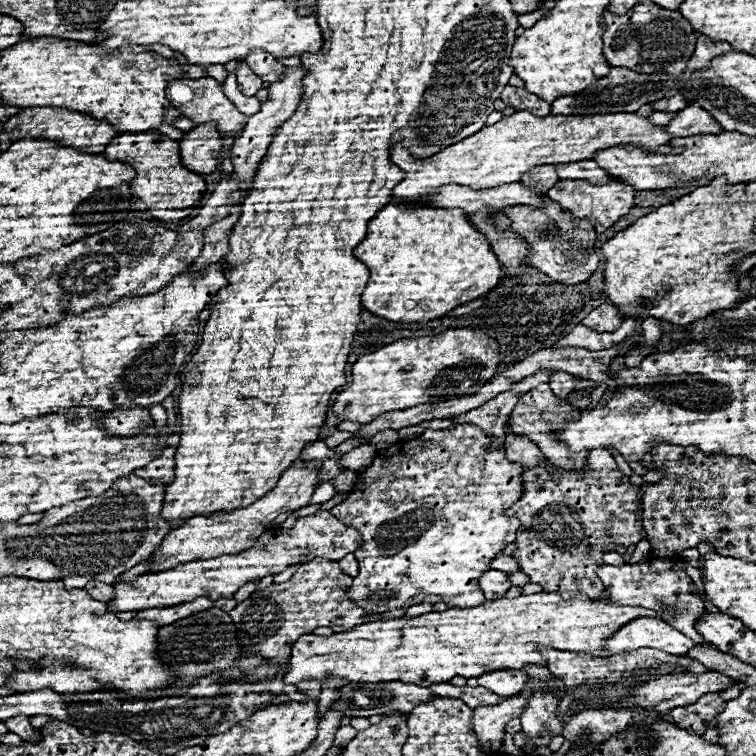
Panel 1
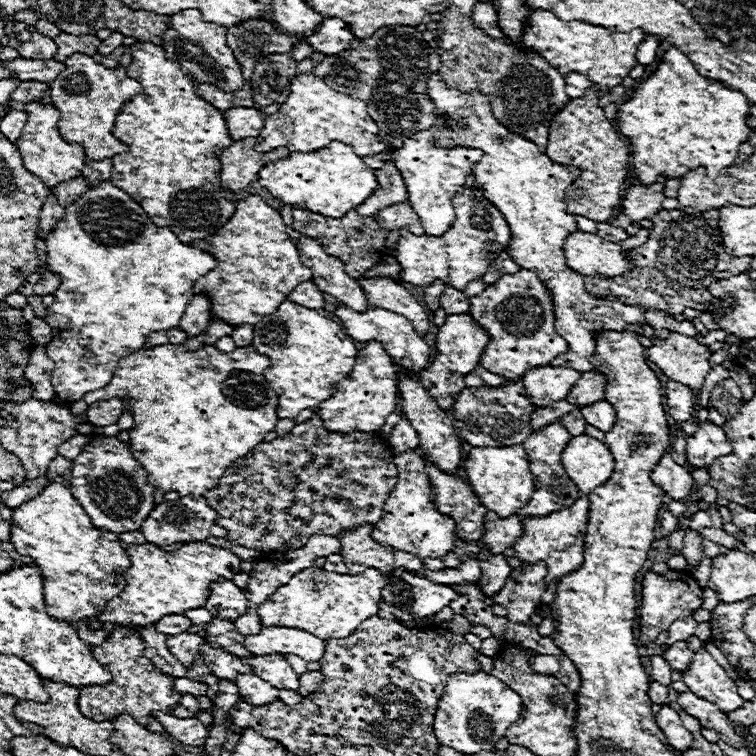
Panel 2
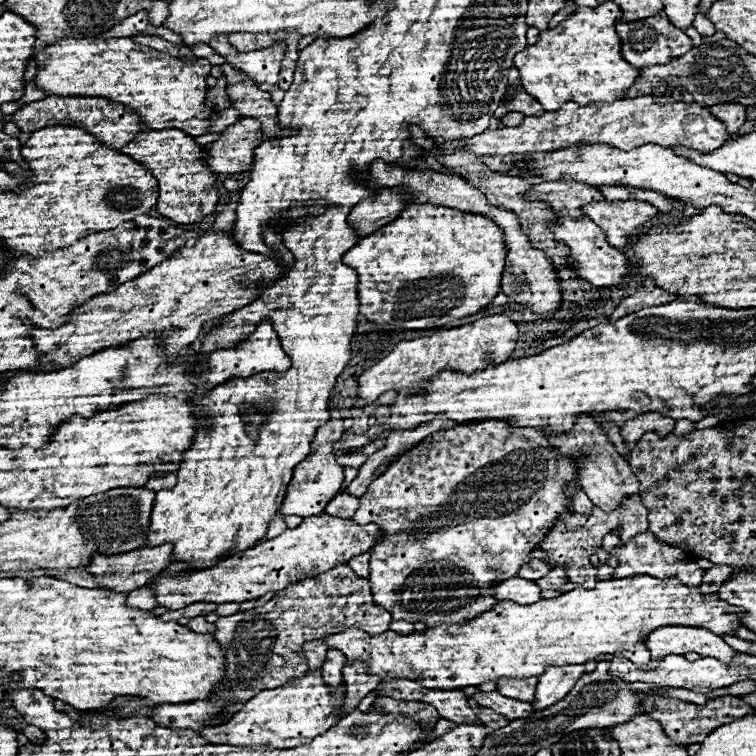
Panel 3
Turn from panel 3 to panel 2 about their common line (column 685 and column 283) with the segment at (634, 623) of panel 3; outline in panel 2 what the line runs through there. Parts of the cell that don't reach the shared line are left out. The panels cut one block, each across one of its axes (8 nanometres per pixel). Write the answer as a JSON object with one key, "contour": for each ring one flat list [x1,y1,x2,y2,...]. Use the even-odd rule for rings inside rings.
{"contour":[[314,566,300,570,300,574,294,574,288,584,276,590,276,594,268,596,268,600,258,608,258,616,262,626,308,630,324,640,346,638,360,622,378,612,378,602,382,600,380,590,384,586,388,586,388,578,384,578,378,570,366,570,358,576,350,576,326,572]]}

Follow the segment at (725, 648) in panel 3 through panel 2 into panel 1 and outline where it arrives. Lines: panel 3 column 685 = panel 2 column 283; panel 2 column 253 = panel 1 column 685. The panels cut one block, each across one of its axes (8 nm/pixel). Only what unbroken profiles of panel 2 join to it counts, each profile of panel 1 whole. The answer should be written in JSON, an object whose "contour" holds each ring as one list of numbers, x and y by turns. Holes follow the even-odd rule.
{"contour":[[642,616,616,630,606,640,604,650,610,654,622,654,638,648,658,648,668,654,680,656,686,654,692,646,696,646,696,642,692,642,676,628,668,626,664,620,654,616]]}

